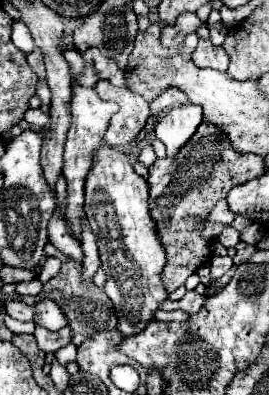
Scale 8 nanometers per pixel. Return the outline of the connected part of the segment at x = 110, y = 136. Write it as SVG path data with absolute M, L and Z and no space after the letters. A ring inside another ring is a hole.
M98 81L94 85L94 91L104 101L116 101L120 105L120 111L112 117L110 127L104 135L104 143L110 147L122 147L130 143L140 129L146 125L148 119L148 101L126 87L112 87L108 81Z

